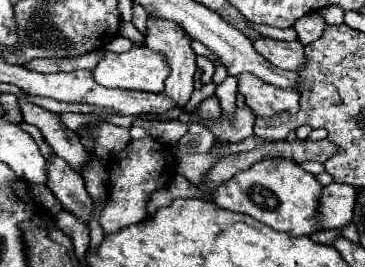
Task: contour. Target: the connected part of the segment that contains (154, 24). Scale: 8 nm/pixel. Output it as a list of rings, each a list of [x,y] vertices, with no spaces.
[[[149,17],[145,45],[165,55],[171,71],[165,81],[163,95],[169,95],[173,103],[183,109],[193,93],[193,73],[197,69],[195,53],[189,47],[189,37],[177,23]]]

